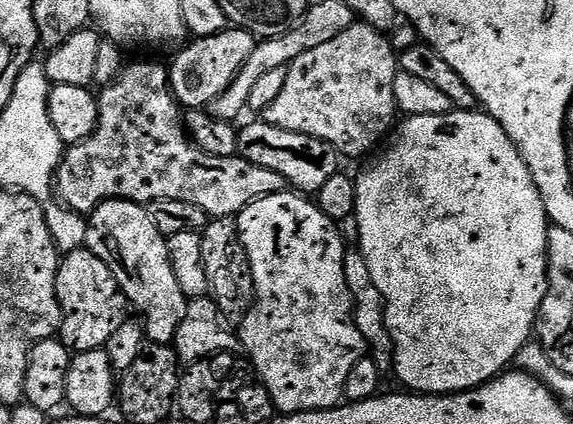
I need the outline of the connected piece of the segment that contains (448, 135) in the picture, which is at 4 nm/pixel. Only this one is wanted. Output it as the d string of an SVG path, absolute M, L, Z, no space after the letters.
M452 110L449 114L441 114L440 116L408 116L394 129L393 135L386 141L385 147L374 157L375 161L364 170L355 180L355 189L357 190L357 202L355 203L355 214L353 224L359 227L359 244L358 251L363 253L365 263L369 266L369 274L373 274L373 282L375 288L381 290L383 295L383 309L385 310L385 322L387 329L391 335L391 341L395 347L395 366L394 375L399 375L399 380L404 384L404 389L410 390L415 394L430 394L433 396L445 396L457 392L470 392L472 388L479 388L482 384L487 384L496 376L508 371L515 364L515 355L522 350L532 339L535 332L535 321L539 319L539 311L543 305L543 299L547 293L547 229L549 221L547 211L543 205L541 194L537 190L537 186L533 182L533 174L529 170L529 166L524 162L523 156L517 150L517 146L509 138L509 134L505 134L505 130L498 122L486 112L482 110Z

